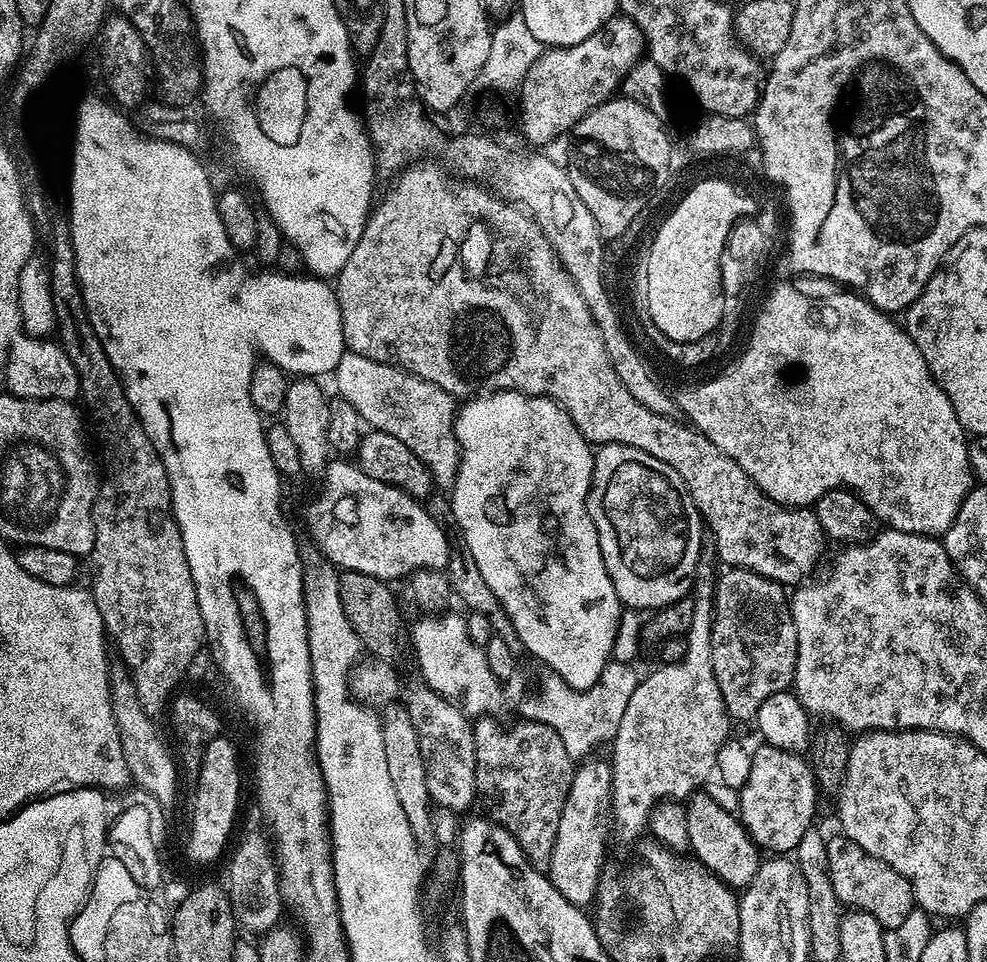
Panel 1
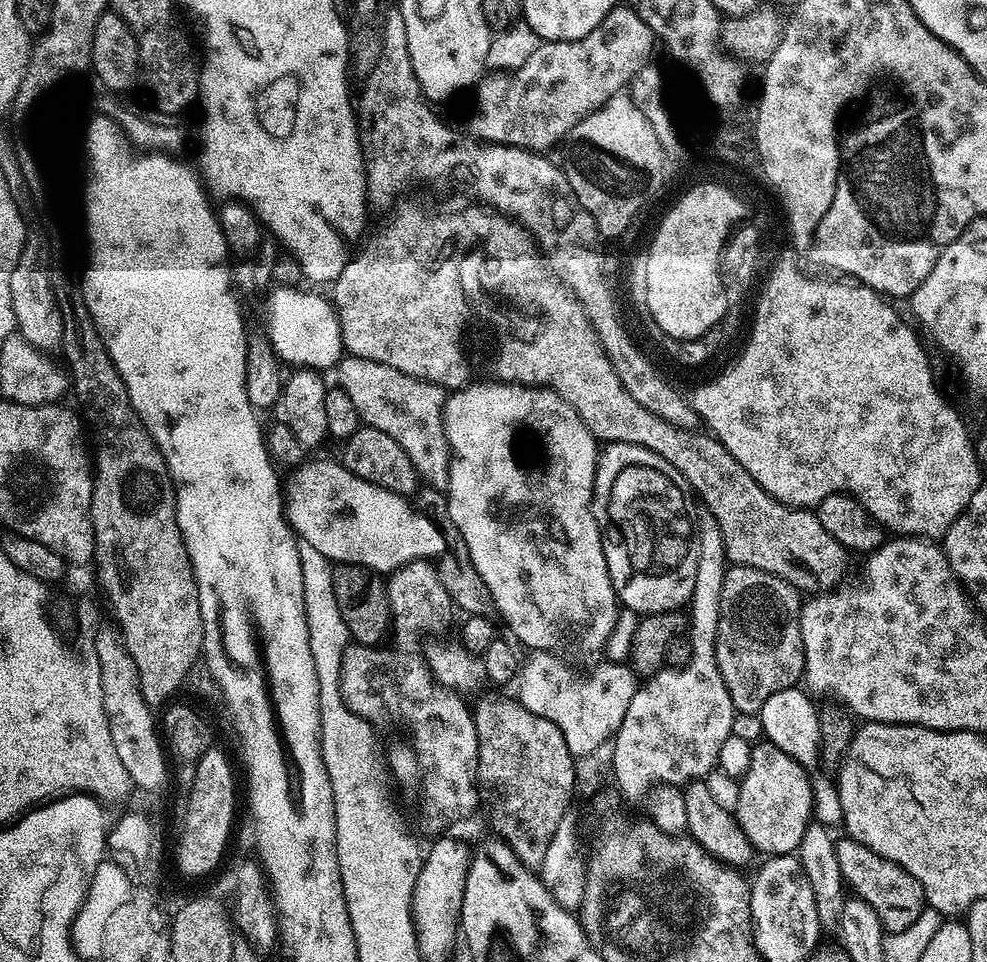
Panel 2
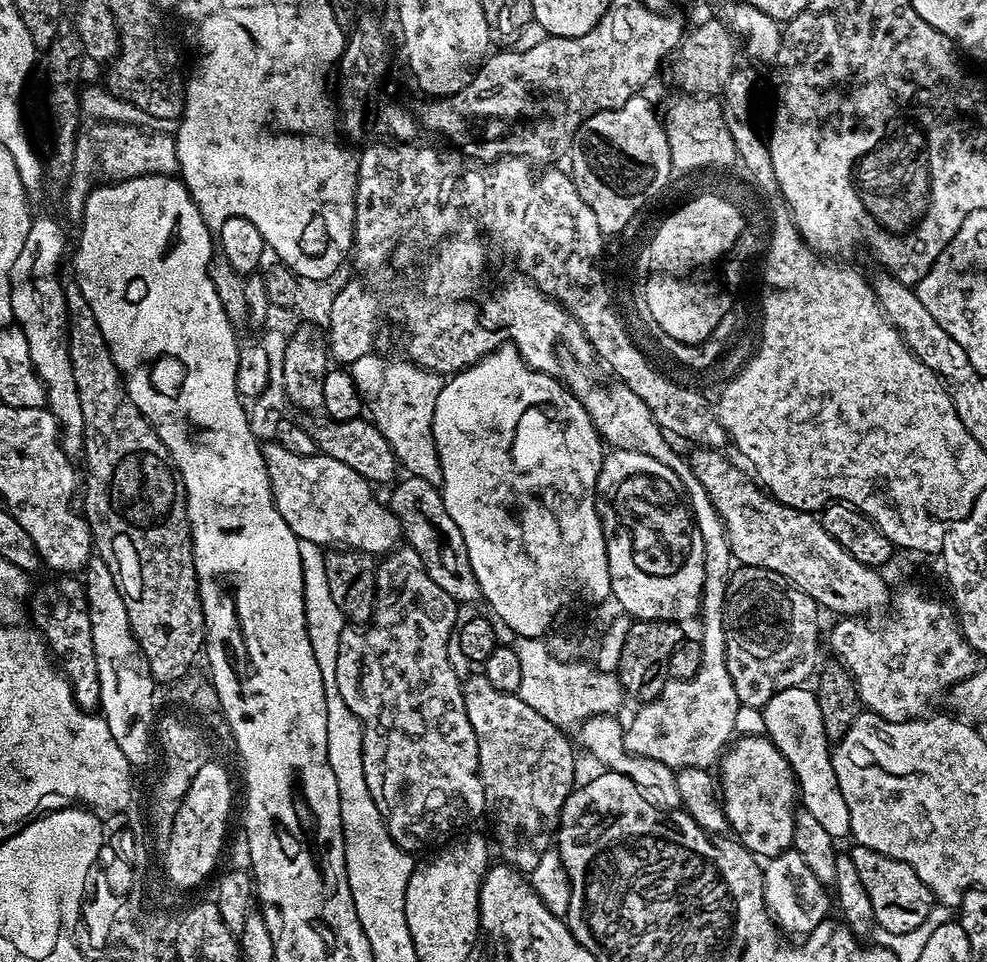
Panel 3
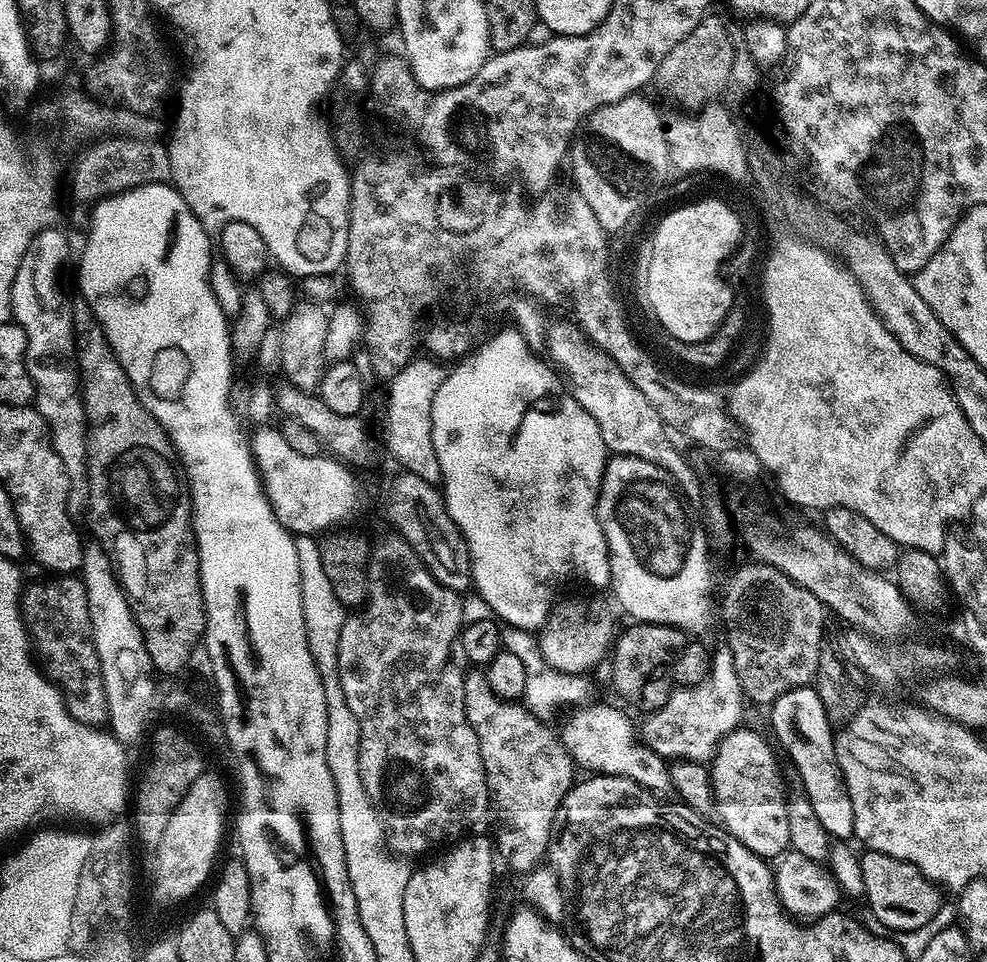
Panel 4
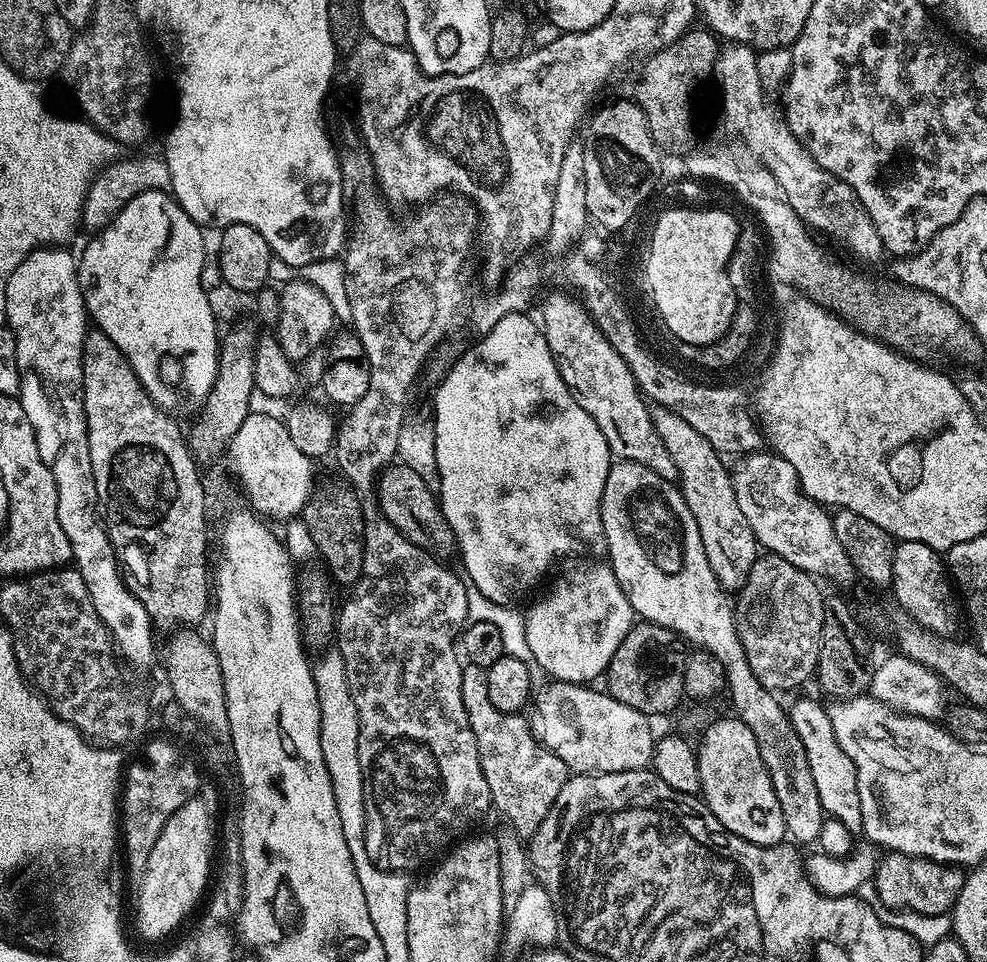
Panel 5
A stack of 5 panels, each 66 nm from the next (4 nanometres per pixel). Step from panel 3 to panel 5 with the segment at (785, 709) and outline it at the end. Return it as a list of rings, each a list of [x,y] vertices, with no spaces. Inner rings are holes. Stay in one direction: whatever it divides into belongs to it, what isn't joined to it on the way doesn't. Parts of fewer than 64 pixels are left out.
[[[796,700],[792,708],[790,704],[787,713],[788,722],[802,742],[802,750],[806,752],[806,762],[810,762],[810,775],[814,777],[814,786],[825,813],[831,819],[842,822],[842,826],[846,826],[846,830],[853,834],[863,833],[862,802],[858,802],[858,778],[854,762],[846,758],[846,750],[842,750],[842,746],[838,746],[838,738],[834,738],[834,726],[828,717],[828,708],[816,700]]]

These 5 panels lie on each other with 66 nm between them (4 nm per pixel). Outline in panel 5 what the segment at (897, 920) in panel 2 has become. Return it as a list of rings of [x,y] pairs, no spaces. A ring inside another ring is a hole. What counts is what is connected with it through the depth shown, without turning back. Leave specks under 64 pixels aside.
[[[888,852],[879,857],[874,883],[876,899],[888,910],[917,912],[922,916],[943,917],[951,913],[964,885],[965,873],[951,864],[940,864],[921,856],[907,856],[901,852]]]

